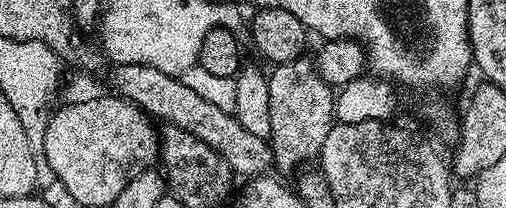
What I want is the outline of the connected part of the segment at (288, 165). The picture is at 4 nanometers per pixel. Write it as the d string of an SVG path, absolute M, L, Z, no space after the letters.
M299 58L292 62L273 65L268 76L268 106L272 117L272 130L268 137L274 151L274 168L290 172L309 165L309 160L319 159L324 138L336 123L334 105L335 89L326 84L313 59Z

